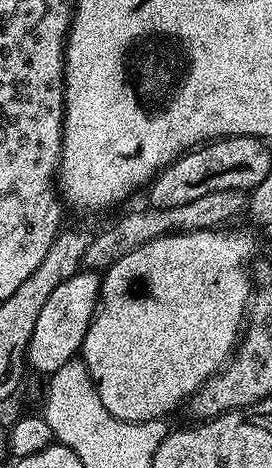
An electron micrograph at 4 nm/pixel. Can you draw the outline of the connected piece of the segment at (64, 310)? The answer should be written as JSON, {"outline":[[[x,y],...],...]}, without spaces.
{"outline":[[[80,269],[73,277],[61,281],[45,301],[41,314],[37,317],[37,326],[33,337],[29,337],[26,366],[40,371],[43,377],[50,377],[54,371],[61,369],[69,360],[80,354],[85,333],[89,329],[95,309],[99,306],[99,290],[103,280],[95,269]]]}

